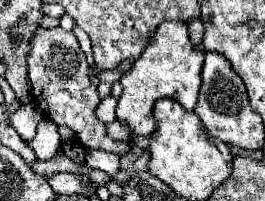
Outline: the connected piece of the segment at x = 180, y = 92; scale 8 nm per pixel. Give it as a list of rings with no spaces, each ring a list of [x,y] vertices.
[[[163,21],[145,45],[141,57],[135,59],[131,69],[121,77],[123,93],[117,103],[117,121],[127,125],[133,137],[149,137],[155,131],[153,103],[157,99],[171,97],[181,103],[183,109],[193,111],[201,85],[201,67],[203,51],[191,47],[187,25],[179,21]]]

